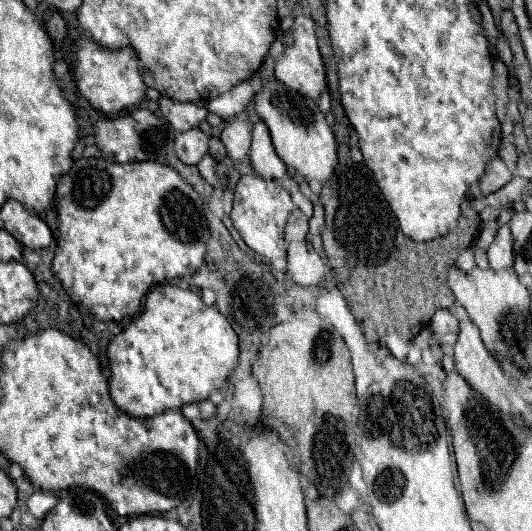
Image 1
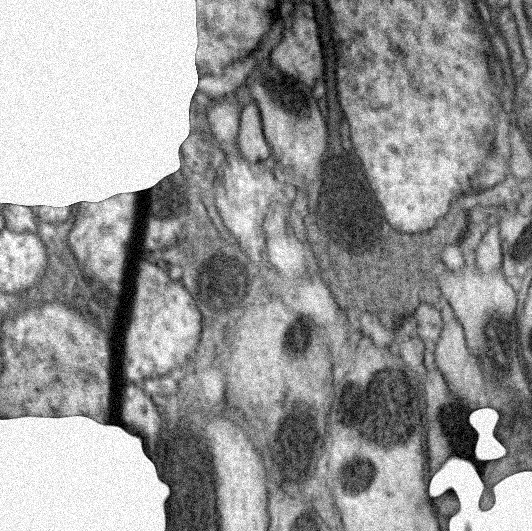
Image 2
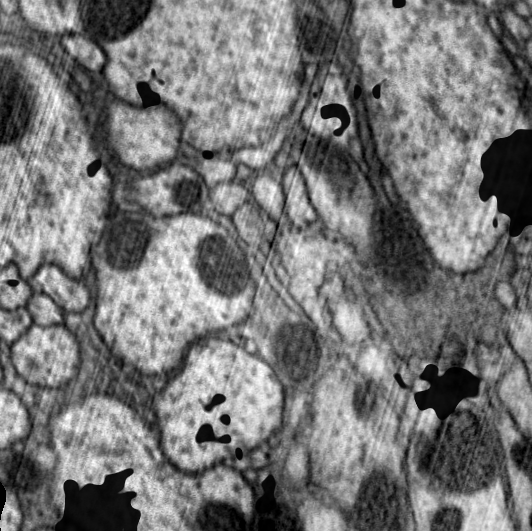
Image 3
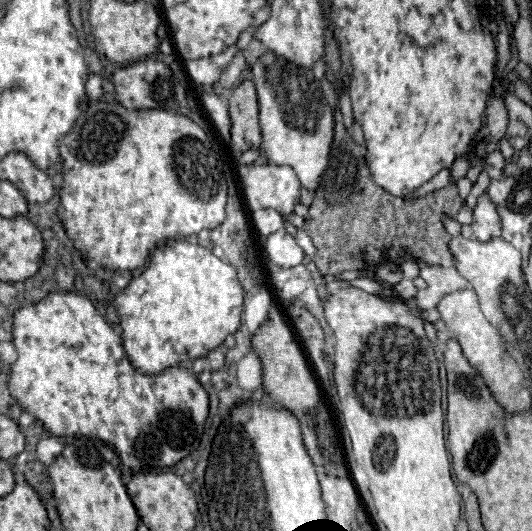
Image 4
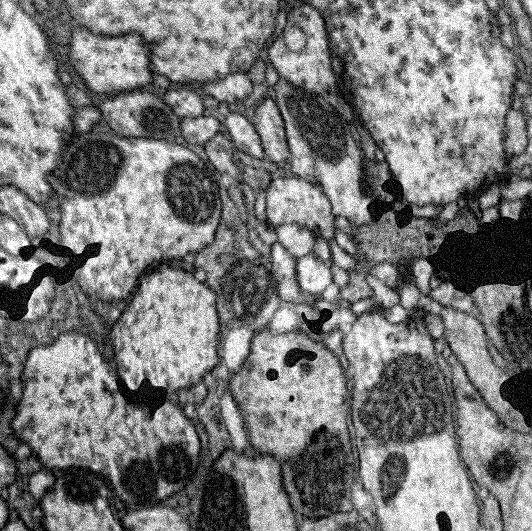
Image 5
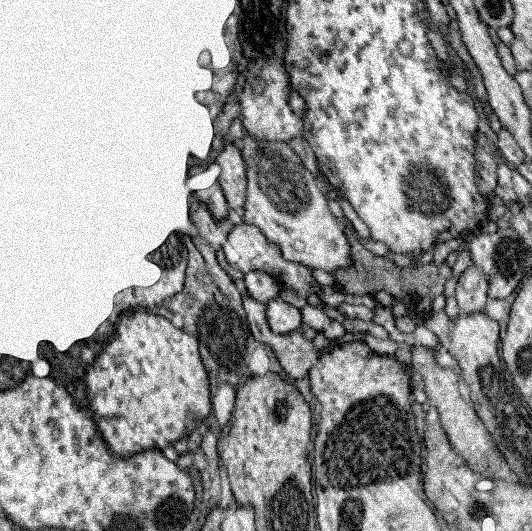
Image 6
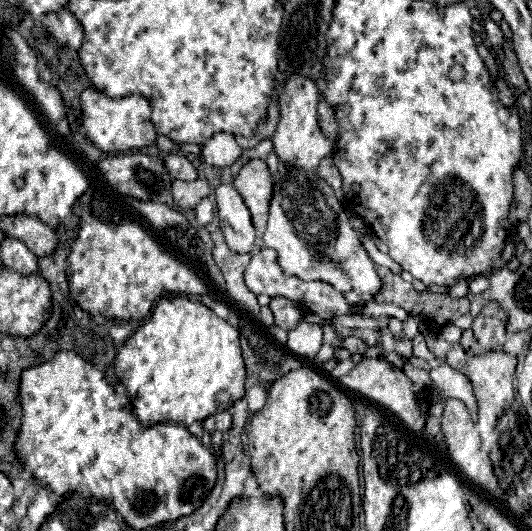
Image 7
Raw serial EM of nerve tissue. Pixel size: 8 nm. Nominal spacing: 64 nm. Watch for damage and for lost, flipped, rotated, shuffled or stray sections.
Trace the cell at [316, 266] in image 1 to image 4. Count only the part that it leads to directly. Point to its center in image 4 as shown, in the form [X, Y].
[284, 252]

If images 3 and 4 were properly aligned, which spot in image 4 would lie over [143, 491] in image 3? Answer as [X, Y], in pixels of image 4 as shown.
[99, 387]

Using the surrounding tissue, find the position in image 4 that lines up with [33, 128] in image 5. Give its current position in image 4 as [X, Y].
[51, 97]

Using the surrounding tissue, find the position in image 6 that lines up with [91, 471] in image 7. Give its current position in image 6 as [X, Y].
[62, 505]

